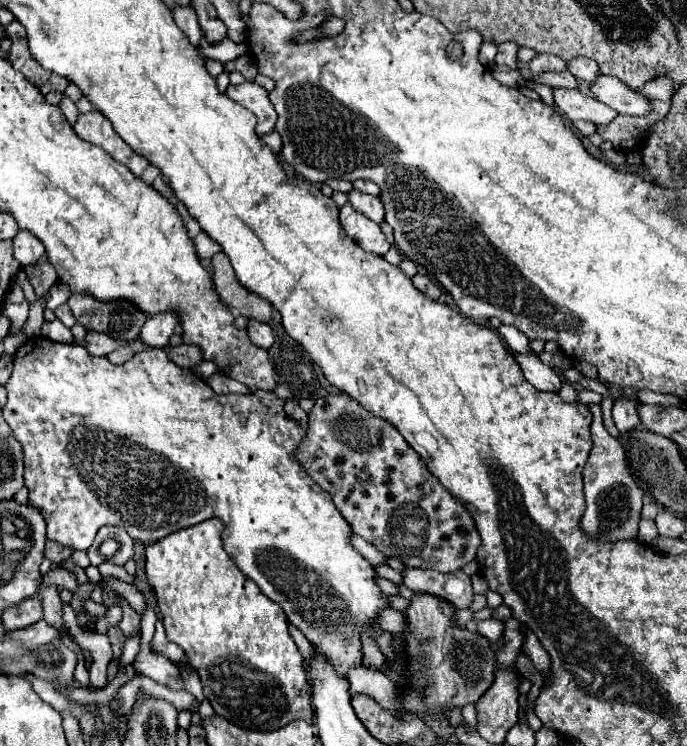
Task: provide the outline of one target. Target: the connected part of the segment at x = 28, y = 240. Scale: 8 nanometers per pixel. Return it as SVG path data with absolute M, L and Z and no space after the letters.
M22 229L18 231L18 235L14 237L14 257L24 267L36 263L44 253L46 253L44 245L42 245L42 241L36 235L32 235L28 231L22 231Z

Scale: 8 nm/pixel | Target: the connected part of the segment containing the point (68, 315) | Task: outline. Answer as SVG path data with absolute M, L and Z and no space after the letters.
M60 305L60 307L54 311L54 315L56 315L66 327L72 327L72 325L76 323L76 319L74 319L74 315L72 315L72 311L70 311L68 305Z

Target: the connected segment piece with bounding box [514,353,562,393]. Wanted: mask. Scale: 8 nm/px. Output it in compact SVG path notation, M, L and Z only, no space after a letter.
M514 353L514 357L520 363L520 367L524 371L524 377L536 389L540 389L540 391L556 391L556 393L562 389L562 379L558 377L558 373L552 367L544 365L538 357L534 357L534 355L516 355L516 353Z

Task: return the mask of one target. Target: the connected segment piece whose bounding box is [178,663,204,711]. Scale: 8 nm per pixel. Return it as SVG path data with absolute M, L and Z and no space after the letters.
M184 663L184 665L178 665L178 671L180 671L180 675L182 675L182 681L184 681L184 689L186 691L190 691L194 697L196 697L196 705L190 709L190 711L196 711L196 707L200 705L200 701L204 699L204 693L202 693L202 683L200 683L200 677L198 677L198 673L188 665L188 663Z

